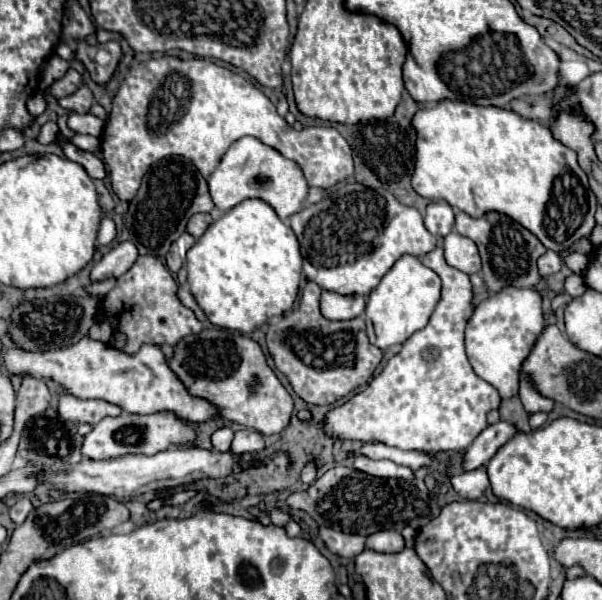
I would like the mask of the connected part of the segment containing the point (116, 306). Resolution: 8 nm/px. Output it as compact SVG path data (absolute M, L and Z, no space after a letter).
M154 256L138 258L126 274L116 278L116 286L108 292L108 296L102 298L100 304L104 308L104 318L114 326L114 330L120 330L128 336L128 344L124 348L126 352L134 352L142 344L166 342L174 346L182 336L198 334L204 328L202 322L196 320L194 312L180 304L176 290L178 290L176 280L166 270L166 266Z

